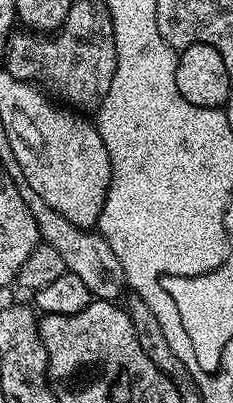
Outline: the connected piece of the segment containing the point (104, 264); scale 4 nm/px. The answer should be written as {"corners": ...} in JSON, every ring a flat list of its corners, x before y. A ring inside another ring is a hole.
{"corners":[[31,195,28,203,32,218,36,218,41,243,53,246,60,253,60,258,64,258,66,271,81,278,84,286,88,286,91,297,117,301,118,295,127,291,126,275,120,266,120,258,116,258,112,246,108,246,101,232,76,227,72,222,68,222,68,218,64,218,64,214,56,214,56,210,52,210,52,206,48,206,48,202,44,202,44,198,39,196]]}

